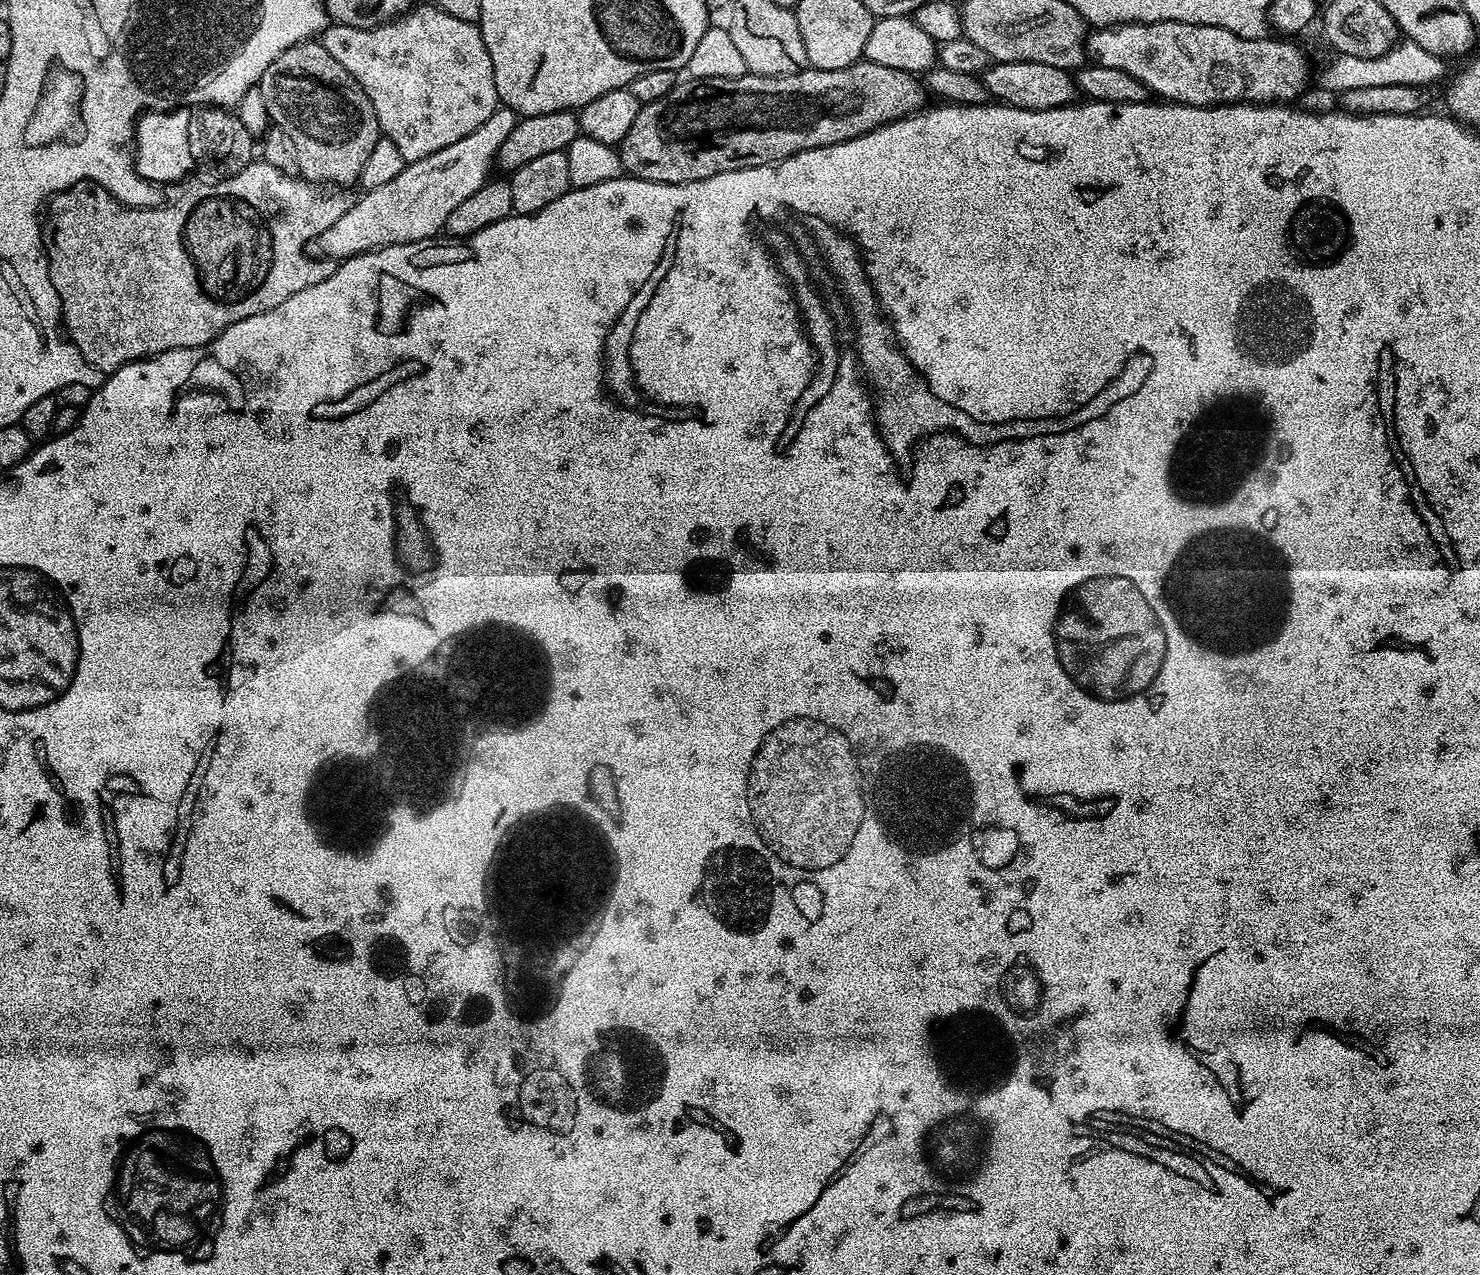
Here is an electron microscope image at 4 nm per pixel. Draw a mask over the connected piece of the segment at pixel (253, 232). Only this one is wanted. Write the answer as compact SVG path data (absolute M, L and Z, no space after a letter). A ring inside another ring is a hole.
M263 162L250 163L238 174L217 179L215 182L217 184L192 184L173 204L168 202L159 208L130 208L114 199L105 188L98 186L93 180L80 180L74 186L63 189L51 197L47 205L48 220L46 216L42 224L50 282L54 282L54 290L58 290L60 314L67 339L75 344L77 350L86 358L86 362L90 362L100 372L111 374L130 362L148 360L166 350L200 348L221 336L234 322L242 322L242 318L274 310L274 306L298 294L298 290L306 290L306 286L318 286L318 282L334 274L337 261L309 256L306 249L315 236L326 230L326 226L334 226L334 222L338 222L338 218L342 218L342 214L350 210L353 197L344 193L347 191L320 193L315 183L299 175L286 174Z

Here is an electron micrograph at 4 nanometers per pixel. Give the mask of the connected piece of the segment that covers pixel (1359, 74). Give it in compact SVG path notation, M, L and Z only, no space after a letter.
M1407 38L1395 43L1381 57L1356 58L1336 54L1332 58L1328 68L1320 72L1320 84L1326 91L1335 94L1370 86L1414 86L1427 89L1443 74L1445 64L1441 57L1430 54L1430 50L1422 50L1422 46Z

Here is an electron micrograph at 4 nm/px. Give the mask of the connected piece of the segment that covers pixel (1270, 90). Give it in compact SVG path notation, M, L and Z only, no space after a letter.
M1150 22L1149 24L1113 24L1089 31L1086 52L1095 63L1114 70L1126 70L1130 78L1138 78L1149 93L1168 102L1193 104L1211 108L1213 104L1278 104L1292 102L1308 84L1308 60L1296 42L1284 38L1268 40L1242 38L1222 26L1206 26L1190 22Z

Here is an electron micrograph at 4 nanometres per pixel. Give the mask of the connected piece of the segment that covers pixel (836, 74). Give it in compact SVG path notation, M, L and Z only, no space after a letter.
M861 59L860 63L851 64L842 70L818 70L809 66L803 72L786 74L785 76L754 76L749 74L738 78L702 78L701 80L692 78L687 82L689 84L677 82L674 90L670 90L670 94L666 94L666 98L643 105L638 118L634 118L634 126L630 126L630 134L626 134L624 141L618 145L622 166L629 177L638 180L653 180L659 184L685 184L695 180L714 178L714 174L722 174L730 170L766 166L776 163L777 160L790 158L799 152L814 150L822 146L834 146L838 142L858 138L870 130L889 124L892 120L899 120L901 116L911 116L912 113L921 111L926 104L924 101L926 89L919 75L902 70L890 70L890 66L878 66L866 59Z

